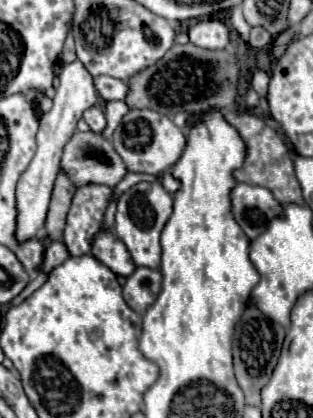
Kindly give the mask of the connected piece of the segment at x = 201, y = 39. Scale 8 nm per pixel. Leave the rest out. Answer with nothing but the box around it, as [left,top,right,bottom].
[190,20,230,48]

